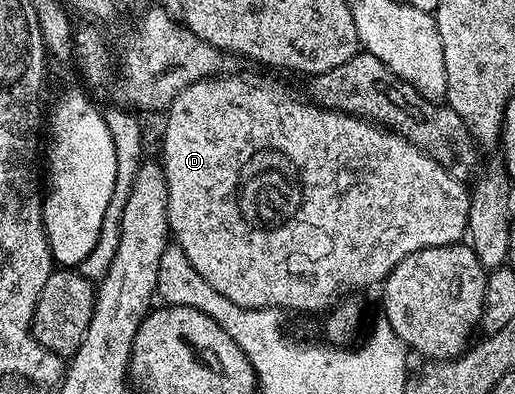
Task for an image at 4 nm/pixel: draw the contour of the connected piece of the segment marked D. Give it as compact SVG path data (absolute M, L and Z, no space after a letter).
M231 73L206 77L186 87L168 106L168 118L164 121L162 164L168 192L168 231L171 240L180 245L186 259L190 259L194 271L198 271L198 275L202 275L214 291L222 291L226 299L247 309L327 310L337 304L339 293L364 289L367 285L379 286L390 271L406 259L406 255L419 249L454 245L465 240L470 215L469 186L454 179L438 162L430 159L430 155L397 133L381 129L363 117L352 117L348 113L339 113L337 109L325 109L322 105L309 103L303 96L292 97L291 91L280 81L271 81L268 77L239 77Z

